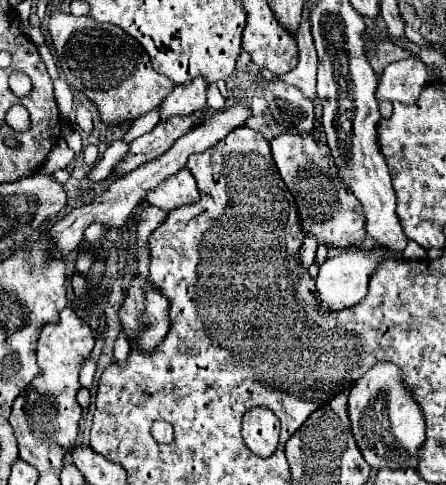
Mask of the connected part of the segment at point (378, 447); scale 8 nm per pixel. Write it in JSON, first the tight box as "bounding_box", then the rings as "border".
{"bounding_box":[348,363,426,469],"border":[[[378,363],[354,383],[348,397],[348,415],[352,435],[368,465],[374,469],[416,467],[418,449],[426,439],[426,425],[420,407],[414,403],[410,391],[402,385],[402,375],[398,373],[396,365]]]}

